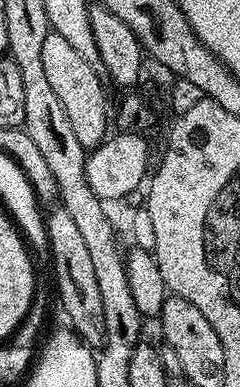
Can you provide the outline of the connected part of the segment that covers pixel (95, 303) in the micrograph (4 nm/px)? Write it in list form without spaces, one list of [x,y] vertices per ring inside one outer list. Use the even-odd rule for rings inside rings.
[[[61,205],[55,206],[46,222],[48,256],[54,262],[54,279],[58,282],[58,295],[62,298],[62,307],[70,318],[69,326],[79,339],[91,349],[102,346],[104,337],[104,304],[100,302],[100,285],[96,285],[96,272],[92,269],[92,260],[82,234],[72,221],[72,216]]]

